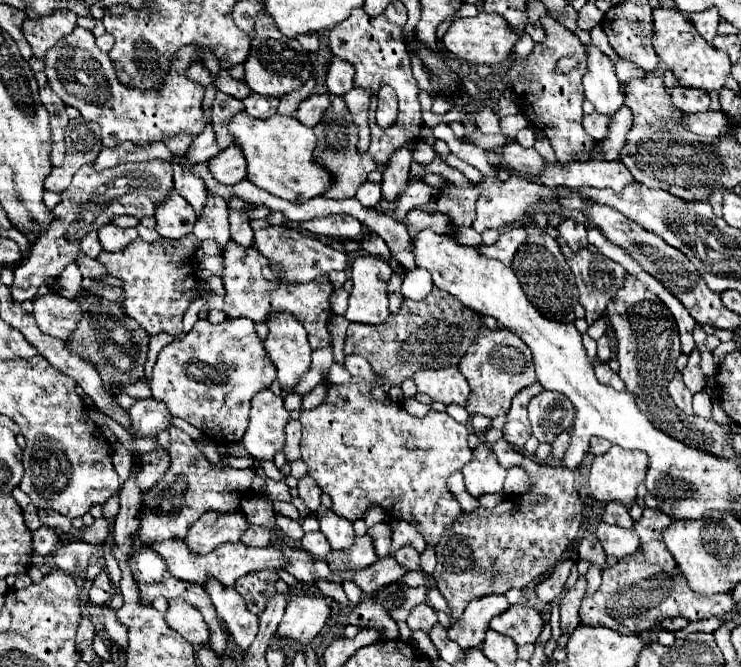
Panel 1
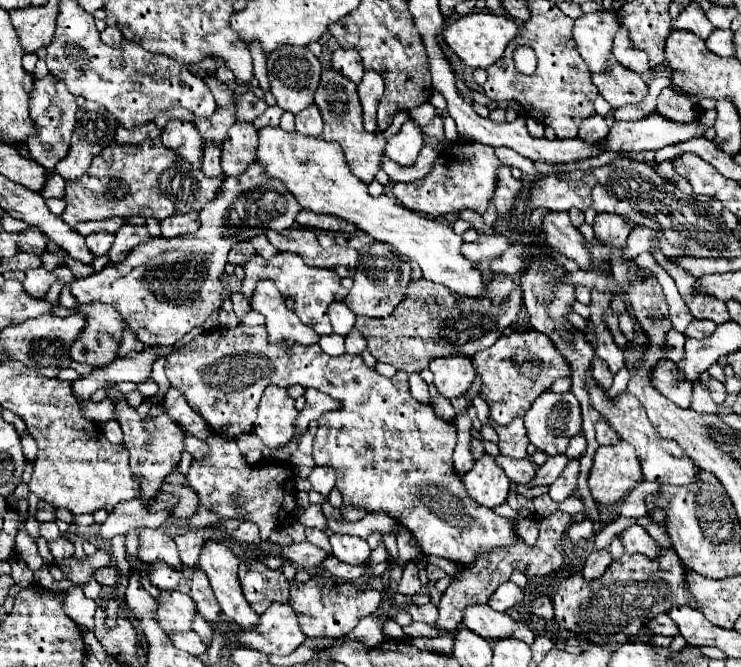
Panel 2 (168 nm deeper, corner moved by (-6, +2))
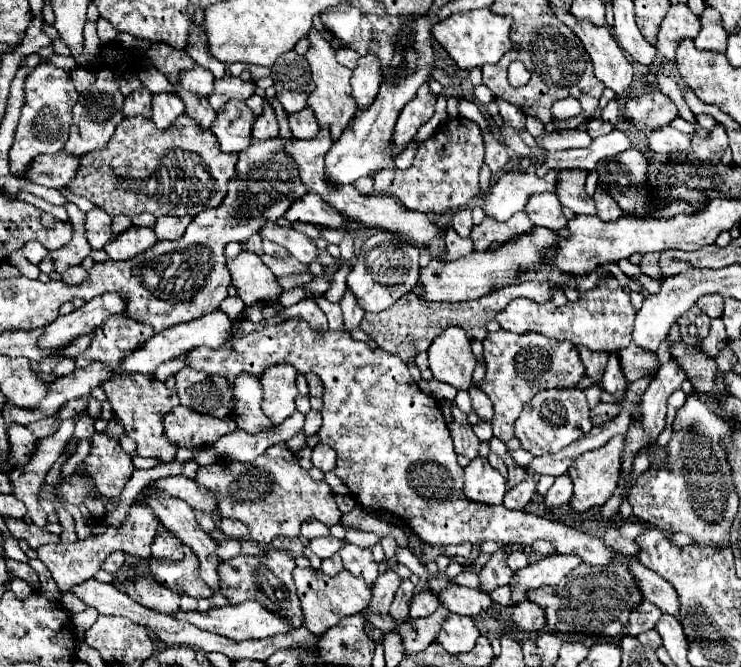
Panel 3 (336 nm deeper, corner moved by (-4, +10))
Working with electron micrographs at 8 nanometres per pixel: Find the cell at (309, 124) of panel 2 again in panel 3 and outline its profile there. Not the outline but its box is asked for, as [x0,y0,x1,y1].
[289,108,319,140]

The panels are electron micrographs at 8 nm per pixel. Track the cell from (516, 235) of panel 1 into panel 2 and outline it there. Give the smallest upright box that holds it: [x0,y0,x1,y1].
[461,234,509,262]

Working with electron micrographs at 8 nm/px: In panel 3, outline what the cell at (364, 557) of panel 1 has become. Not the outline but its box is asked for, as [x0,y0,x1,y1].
[321,554,343,576]

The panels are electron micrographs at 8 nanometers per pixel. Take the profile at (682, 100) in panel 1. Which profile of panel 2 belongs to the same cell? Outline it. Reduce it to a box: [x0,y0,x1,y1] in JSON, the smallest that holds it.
[655,88,699,122]

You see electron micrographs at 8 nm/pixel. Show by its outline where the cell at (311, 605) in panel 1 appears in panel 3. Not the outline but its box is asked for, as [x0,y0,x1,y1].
[175,602,291,642]

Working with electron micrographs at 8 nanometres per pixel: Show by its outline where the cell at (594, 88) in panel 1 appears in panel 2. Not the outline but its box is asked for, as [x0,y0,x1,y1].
[573,12,619,72]

